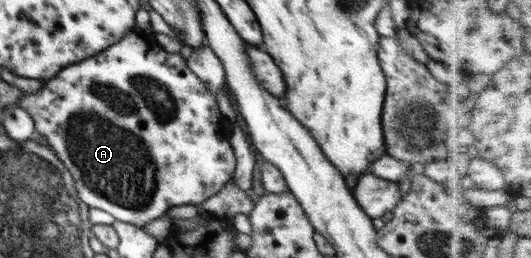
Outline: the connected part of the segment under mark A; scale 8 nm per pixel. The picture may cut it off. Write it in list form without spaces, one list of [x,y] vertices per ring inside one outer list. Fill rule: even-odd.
[[[137,30],[132,31],[118,43],[114,43],[96,56],[67,65],[53,79],[46,81],[43,88],[32,94],[23,93],[16,107],[25,109],[34,120],[35,133],[42,135],[48,145],[56,152],[58,159],[67,167],[73,177],[78,197],[90,208],[108,212],[116,220],[143,228],[154,219],[160,219],[172,207],[178,205],[198,205],[218,193],[230,181],[235,173],[235,155],[230,144],[231,125],[224,119],[218,109],[215,95],[206,89],[194,73],[188,68],[187,60],[178,53],[168,53],[153,39]]]

